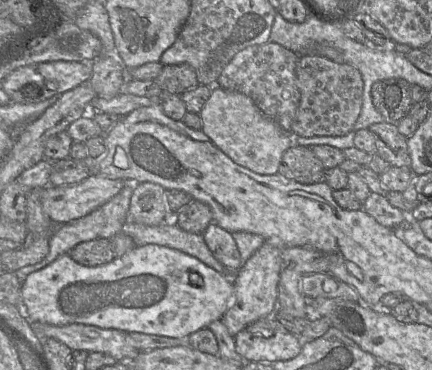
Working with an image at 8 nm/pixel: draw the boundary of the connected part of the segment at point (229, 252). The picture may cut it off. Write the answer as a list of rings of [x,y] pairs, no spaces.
[[[212,222],[204,231],[203,238],[213,256],[226,268],[226,275],[232,279],[242,267],[232,233]]]

